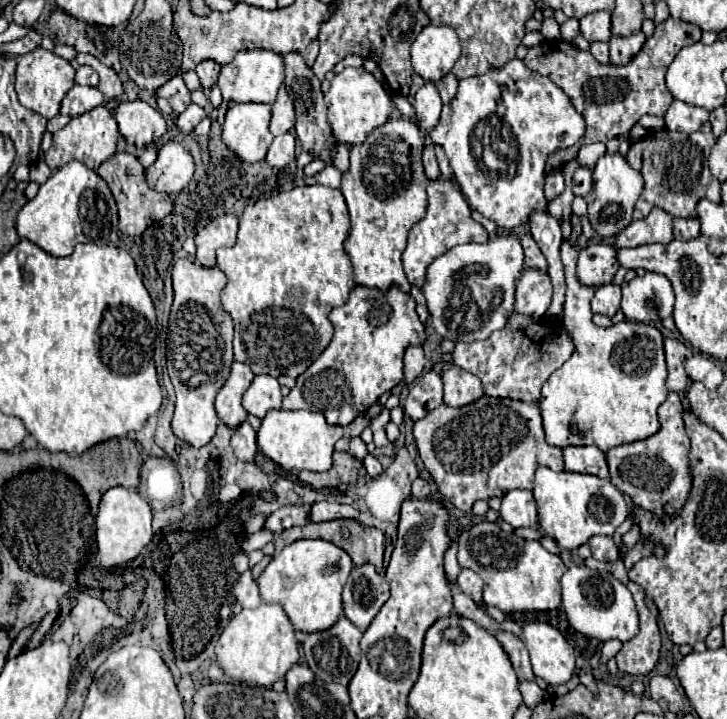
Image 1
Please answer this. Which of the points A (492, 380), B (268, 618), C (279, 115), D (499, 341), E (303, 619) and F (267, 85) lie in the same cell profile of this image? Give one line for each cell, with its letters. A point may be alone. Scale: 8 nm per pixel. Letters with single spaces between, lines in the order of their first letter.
A D
B
C
E
F

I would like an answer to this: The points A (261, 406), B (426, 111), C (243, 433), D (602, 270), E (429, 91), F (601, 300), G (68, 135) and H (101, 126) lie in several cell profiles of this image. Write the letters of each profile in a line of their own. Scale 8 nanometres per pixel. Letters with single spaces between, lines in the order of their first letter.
A
B E
C
D
F
G H

